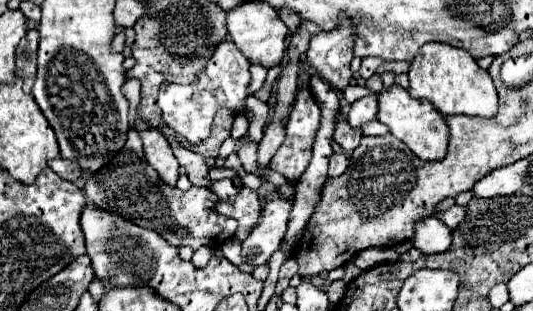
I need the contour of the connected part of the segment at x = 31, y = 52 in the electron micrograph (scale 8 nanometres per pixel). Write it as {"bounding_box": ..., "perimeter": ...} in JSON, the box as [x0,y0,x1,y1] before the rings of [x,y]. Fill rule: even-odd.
{"bounding_box":[17,30,39,92],"perimeter":[[[27,30],[27,36],[17,46],[17,76],[23,80],[25,92],[31,92],[35,82],[35,70],[37,70],[37,42],[39,34],[37,30]]]}

